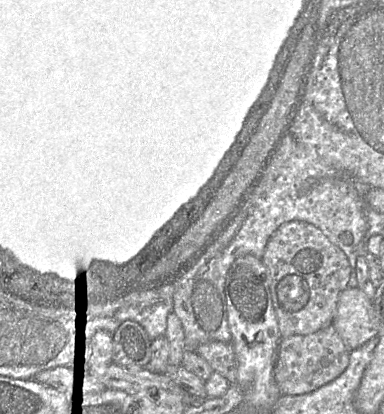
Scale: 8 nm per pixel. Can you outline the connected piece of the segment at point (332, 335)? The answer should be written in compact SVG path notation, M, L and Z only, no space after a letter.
M332 324L312 334L281 338L273 371L275 382L282 395L310 393L344 372L350 352Z

